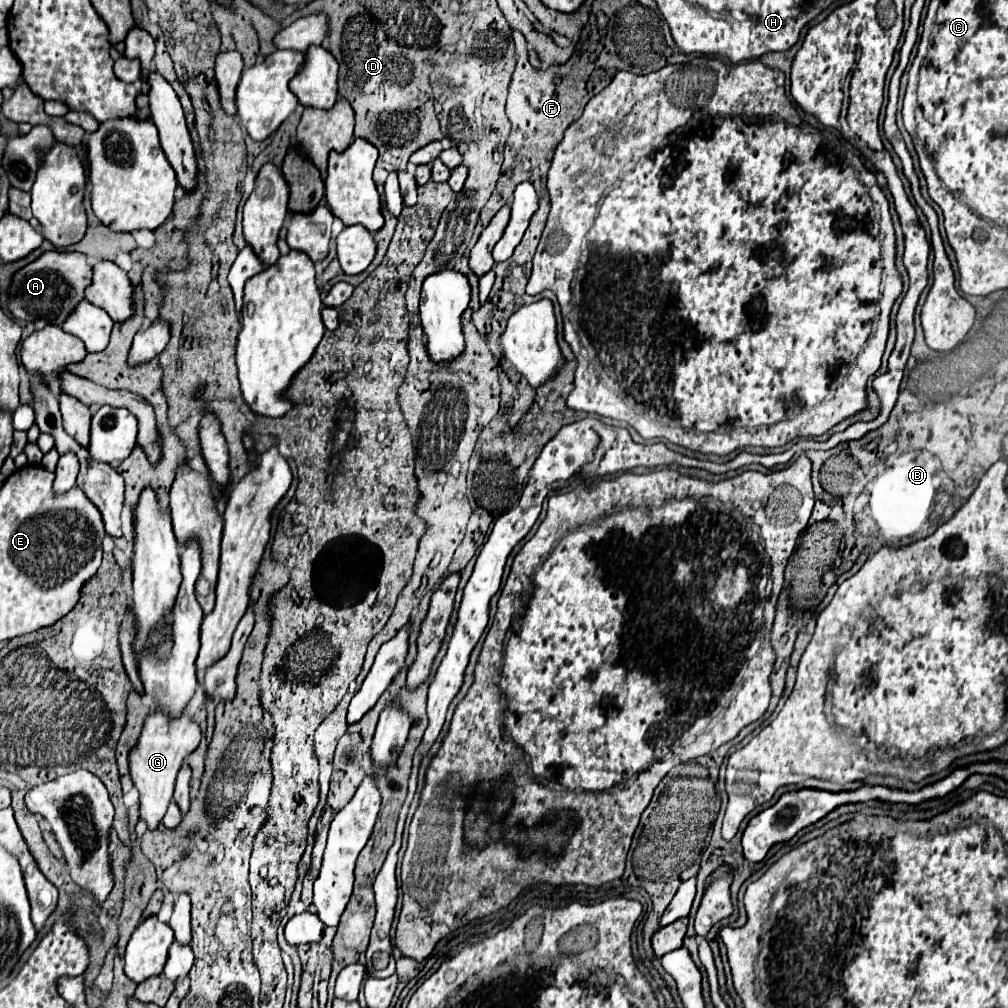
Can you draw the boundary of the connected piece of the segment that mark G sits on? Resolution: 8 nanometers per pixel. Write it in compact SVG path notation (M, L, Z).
M152 710L152 714L148 716L138 742L130 750L130 756L128 756L132 784L140 792L140 820L146 822L148 830L156 830L158 824L162 822L166 806L172 800L176 774L178 774L182 762L186 760L186 756L198 744L200 744L200 728L196 722L192 722L186 716L186 710L174 722L170 722L166 716L162 716L160 710Z

